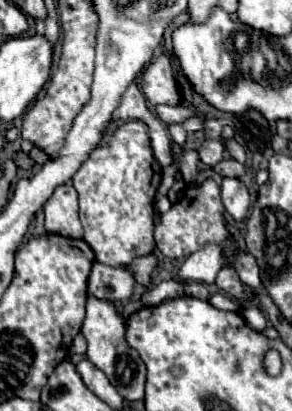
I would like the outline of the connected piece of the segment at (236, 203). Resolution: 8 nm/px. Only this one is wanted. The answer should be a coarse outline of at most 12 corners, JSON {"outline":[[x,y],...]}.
{"outline":[[222,180],[222,204],[246,220],[250,196],[240,180]]}

